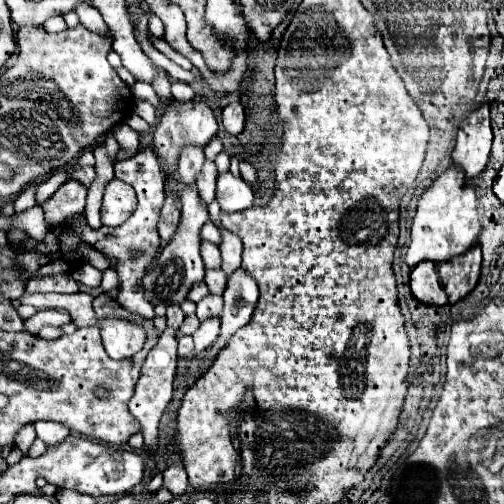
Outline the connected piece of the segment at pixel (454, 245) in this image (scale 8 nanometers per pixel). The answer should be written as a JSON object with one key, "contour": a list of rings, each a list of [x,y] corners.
{"contour":[[[450,166],[442,176],[434,180],[434,184],[422,194],[416,210],[416,218],[412,222],[412,242],[408,246],[404,262],[414,268],[424,260],[446,262],[454,256],[464,254],[478,242],[482,232],[482,224],[478,220],[476,210],[476,192],[474,186],[466,182],[466,176]]]}

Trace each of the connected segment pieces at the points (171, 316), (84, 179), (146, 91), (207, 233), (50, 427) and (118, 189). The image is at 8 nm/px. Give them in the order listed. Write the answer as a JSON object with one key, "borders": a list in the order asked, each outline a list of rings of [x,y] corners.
{"borders":[[[[170,306],[168,312],[166,312],[166,322],[168,322],[168,326],[170,326],[174,332],[178,332],[180,326],[182,326],[182,320],[184,320],[184,312],[180,310],[180,306]]],[[[84,166],[84,168],[74,170],[74,172],[72,172],[72,178],[74,178],[74,180],[78,180],[82,186],[90,188],[90,186],[92,186],[92,182],[94,182],[94,178],[96,178],[94,166]]],[[[136,81],[132,86],[132,93],[136,98],[148,101],[156,109],[161,109],[163,107],[160,98],[157,96],[150,84]]],[[[210,222],[208,226],[204,226],[202,228],[202,240],[208,240],[208,242],[212,242],[212,244],[220,244],[220,240],[222,240],[222,236],[220,236],[220,230]]],[[[36,422],[36,434],[42,442],[46,442],[48,446],[58,446],[66,440],[66,436],[70,434],[68,428],[64,428],[62,424],[56,422]]],[[[117,178],[112,179],[105,187],[100,216],[104,226],[124,224],[136,210],[136,194],[132,187]]]]}

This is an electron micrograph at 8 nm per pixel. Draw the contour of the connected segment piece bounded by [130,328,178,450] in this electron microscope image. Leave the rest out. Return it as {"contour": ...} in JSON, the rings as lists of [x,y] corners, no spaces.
{"contour":[[[166,328],[164,334],[160,336],[158,344],[148,352],[146,362],[142,366],[142,372],[140,372],[140,380],[136,384],[136,392],[130,400],[130,412],[142,424],[146,450],[154,450],[158,446],[158,422],[160,422],[164,408],[172,400],[172,382],[174,382],[174,374],[176,374],[176,362],[178,362],[176,334],[170,328]]]}

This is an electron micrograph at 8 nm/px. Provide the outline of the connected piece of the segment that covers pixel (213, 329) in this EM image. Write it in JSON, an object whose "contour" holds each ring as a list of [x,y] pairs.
{"contour":[[[212,318],[212,320],[204,320],[200,324],[200,328],[192,334],[194,338],[194,354],[200,354],[204,352],[208,346],[212,346],[212,342],[216,340],[218,336],[218,330],[220,330],[220,320],[218,318]]]}

